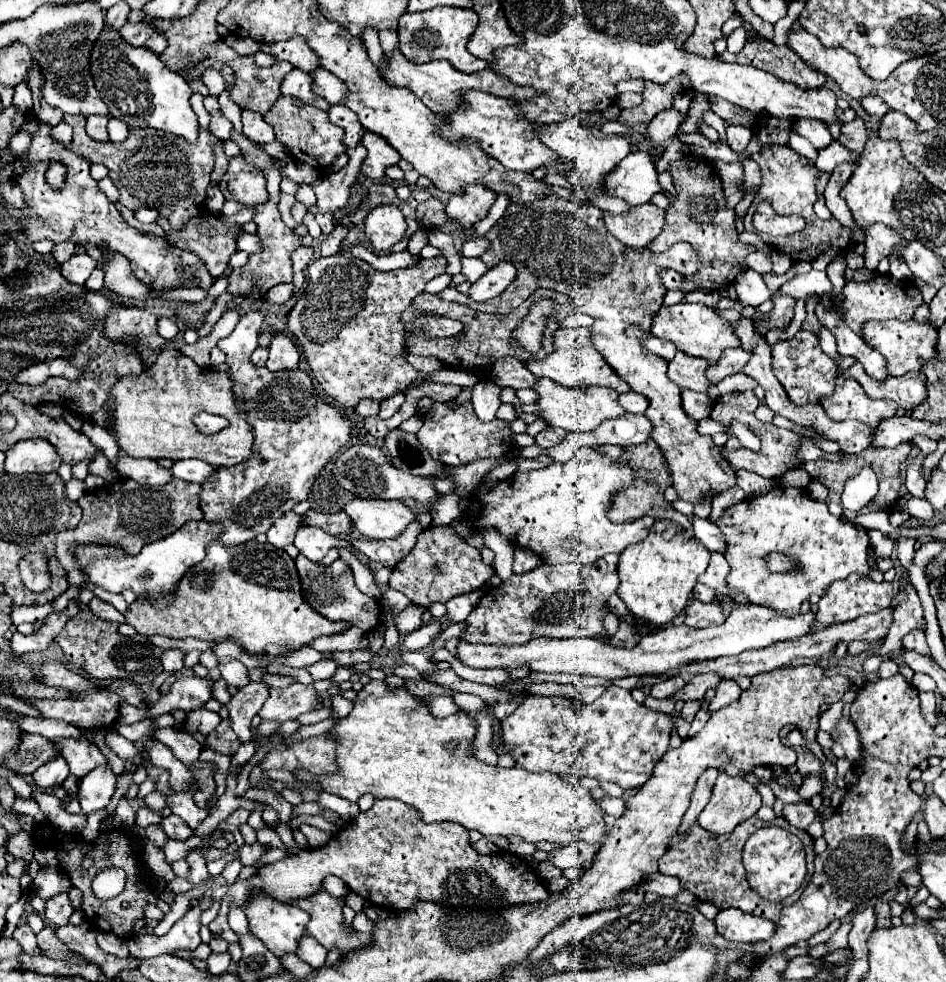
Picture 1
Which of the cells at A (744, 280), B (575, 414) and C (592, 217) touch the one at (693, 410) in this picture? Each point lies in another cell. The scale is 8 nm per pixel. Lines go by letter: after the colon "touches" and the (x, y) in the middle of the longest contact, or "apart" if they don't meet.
A: apart
B: apart
C: touches (683, 408)

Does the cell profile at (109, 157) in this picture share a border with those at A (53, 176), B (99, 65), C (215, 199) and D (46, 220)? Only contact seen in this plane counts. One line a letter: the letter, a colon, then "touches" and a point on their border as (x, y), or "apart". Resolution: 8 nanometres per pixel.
A: apart
B: touches (169, 133)
C: touches (205, 195)
D: touches (80, 156)

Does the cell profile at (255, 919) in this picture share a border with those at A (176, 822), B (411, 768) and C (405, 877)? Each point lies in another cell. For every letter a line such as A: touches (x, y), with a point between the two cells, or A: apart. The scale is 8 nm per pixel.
A: apart
B: apart
C: touches (267, 893)

